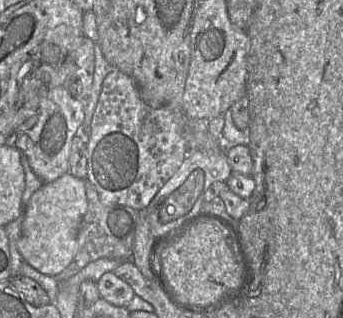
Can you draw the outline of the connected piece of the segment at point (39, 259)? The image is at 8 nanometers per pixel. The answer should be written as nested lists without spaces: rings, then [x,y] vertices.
[[[67,172],[52,182],[43,183],[28,202],[17,248],[25,262],[45,275],[57,276],[70,264],[76,254],[78,231],[87,211],[85,184],[86,179],[75,177]]]

